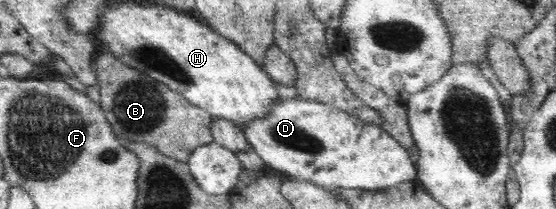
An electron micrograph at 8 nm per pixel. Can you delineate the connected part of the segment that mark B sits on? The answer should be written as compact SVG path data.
M108 52L96 54L93 61L97 66L95 73L100 86L100 107L119 139L153 144L167 157L183 162L188 161L194 149L214 141L210 132L214 118L205 109L189 103L182 93L132 69Z

